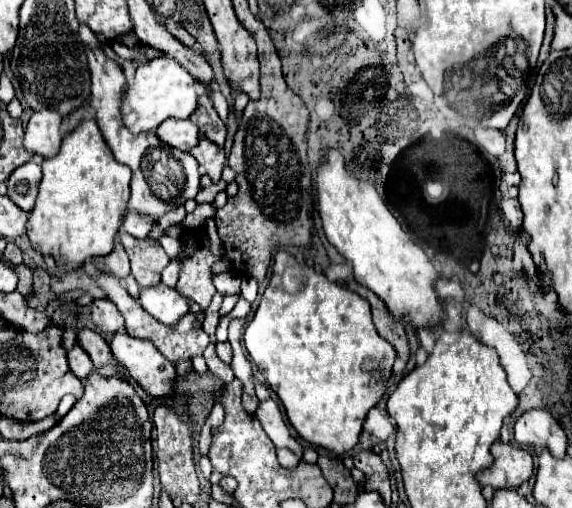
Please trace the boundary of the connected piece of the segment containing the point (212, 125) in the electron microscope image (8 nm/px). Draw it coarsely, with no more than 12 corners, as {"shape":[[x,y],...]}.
{"shape":[[208,94],[198,98],[194,120],[200,132],[224,146],[226,126]]}

